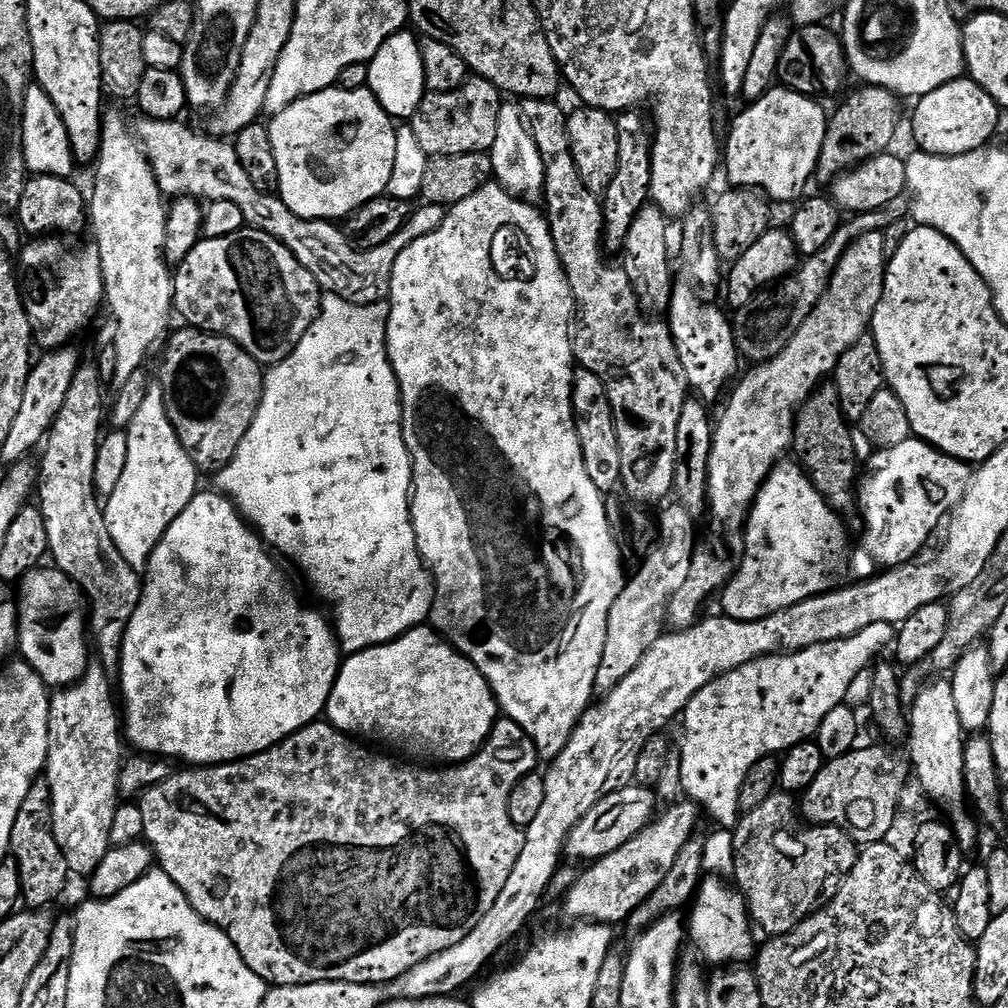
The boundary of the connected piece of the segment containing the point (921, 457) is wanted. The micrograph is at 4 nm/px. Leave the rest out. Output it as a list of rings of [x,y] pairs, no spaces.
[[[909,438],[902,446],[882,448],[871,454],[868,477],[858,484],[858,508],[864,511],[864,548],[885,569],[899,568],[920,556],[936,527],[941,527],[945,517],[964,498],[970,468],[965,461],[946,456],[919,438]]]

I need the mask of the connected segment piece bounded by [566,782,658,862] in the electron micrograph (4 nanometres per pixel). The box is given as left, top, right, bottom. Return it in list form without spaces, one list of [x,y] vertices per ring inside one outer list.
[[[629,782],[624,787],[606,794],[606,798],[596,803],[594,810],[590,810],[590,814],[586,814],[582,822],[574,826],[574,830],[570,830],[566,845],[567,855],[572,855],[576,860],[591,862],[602,859],[606,854],[614,854],[618,846],[626,846],[626,842],[634,838],[634,834],[641,832],[656,819],[656,794],[653,789],[643,788],[635,782]]]

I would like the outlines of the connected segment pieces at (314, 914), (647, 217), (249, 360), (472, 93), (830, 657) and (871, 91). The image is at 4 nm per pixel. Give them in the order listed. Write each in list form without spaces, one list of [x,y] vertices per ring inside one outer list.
[[[507,718],[497,719],[490,730],[488,741],[481,746],[480,751],[461,764],[395,764],[390,757],[379,756],[363,746],[368,747],[327,722],[307,724],[270,750],[248,756],[244,760],[235,760],[232,764],[188,766],[173,771],[166,782],[148,788],[139,797],[143,839],[152,849],[159,871],[167,874],[178,890],[186,894],[190,906],[200,917],[228,935],[246,966],[269,986],[281,988],[310,982],[383,985],[398,979],[420,963],[462,942],[462,938],[466,938],[466,934],[470,934],[470,930],[474,930],[474,926],[486,918],[490,906],[498,902],[498,894],[502,894],[502,886],[506,886],[506,878],[510,878],[510,870],[514,870],[518,854],[522,854],[524,832],[514,826],[514,822],[510,822],[508,799],[510,790],[514,790],[520,779],[537,771],[538,753],[534,742],[522,730],[522,726],[518,726],[518,722]]]
[[[651,202],[645,204],[644,209],[634,218],[622,249],[624,273],[626,278],[630,278],[630,286],[634,290],[640,311],[645,314],[667,313],[672,296],[674,278],[668,266],[668,225],[670,220],[662,210]]]
[[[184,326],[181,327],[181,329],[181,332],[176,332],[169,338],[168,345],[164,348],[164,361],[160,364],[160,377],[158,377],[158,383],[160,389],[164,391],[166,414],[170,418],[170,422],[178,434],[178,442],[182,442],[182,446],[188,452],[188,457],[196,463],[197,469],[199,469],[201,473],[209,472],[209,474],[215,474],[232,461],[234,454],[238,450],[238,446],[242,442],[242,438],[246,436],[246,430],[250,428],[250,422],[254,420],[254,414],[258,410],[260,399],[264,393],[264,378],[266,372],[258,361],[250,354],[246,354],[246,350],[242,350],[242,346],[238,346],[230,338],[216,336],[213,332],[202,332],[198,328]]]
[[[479,78],[469,79],[458,90],[453,92],[433,92],[425,95],[424,101],[418,106],[416,115],[412,117],[410,125],[419,146],[429,158],[438,156],[453,156],[454,154],[491,153],[494,137],[498,135],[498,114],[502,103],[502,93],[488,80]]]
[[[874,622],[848,639],[815,644],[794,653],[764,656],[713,679],[690,700],[682,713],[684,738],[676,770],[677,781],[680,780],[684,792],[682,794],[700,807],[707,817],[709,814],[719,829],[735,829],[741,815],[738,797],[746,774],[753,768],[754,762],[784,754],[799,743],[809,741],[824,716],[845,701],[852,680],[873,663],[880,650],[895,641],[895,633],[895,625]]]
[[[860,86],[860,89],[837,110],[831,113],[826,130],[826,138],[822,142],[820,160],[816,163],[815,179],[831,182],[838,176],[843,176],[845,172],[853,169],[858,164],[863,164],[872,156],[882,156],[889,151],[892,139],[896,136],[896,127],[900,124],[900,104],[896,93],[885,88],[873,86]]]

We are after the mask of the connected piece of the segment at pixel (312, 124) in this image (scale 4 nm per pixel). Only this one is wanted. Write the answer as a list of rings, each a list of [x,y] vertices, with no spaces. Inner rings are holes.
[[[339,86],[325,92],[310,94],[294,102],[268,124],[270,146],[274,146],[274,159],[278,162],[278,193],[285,206],[304,220],[343,222],[366,202],[379,200],[387,193],[390,174],[393,173],[397,153],[397,125],[386,109],[376,100],[368,87],[346,90]]]

